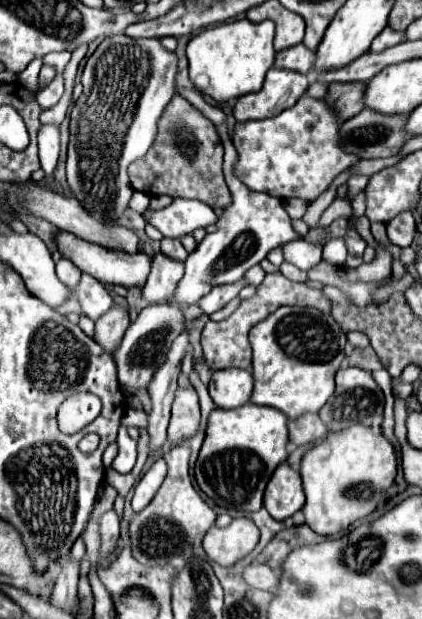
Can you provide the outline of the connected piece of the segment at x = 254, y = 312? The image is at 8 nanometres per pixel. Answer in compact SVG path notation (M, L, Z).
M281 272L277 274L267 274L265 280L261 282L261 286L257 288L257 294L249 300L243 300L239 304L239 308L225 320L221 322L213 322L209 320L203 328L201 334L201 346L203 346L203 356L209 368L213 370L223 370L223 368L243 368L249 370L251 368L251 344L247 340L249 330L265 320L271 312L275 312L279 306L311 306L317 308L321 312L329 312L329 298L325 298L325 294L317 288L309 288L305 282L291 282L287 280Z

